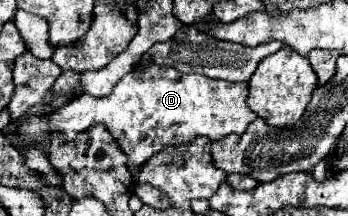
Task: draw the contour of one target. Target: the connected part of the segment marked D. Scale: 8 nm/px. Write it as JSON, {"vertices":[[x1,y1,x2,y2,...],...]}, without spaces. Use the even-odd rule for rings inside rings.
{"vertices":[[139,65,115,85,111,95,77,95,67,103,67,107,61,107,47,117,25,119,19,125,19,131,25,143,41,143,49,139,51,131,59,131,61,135,67,135,67,139,75,139,75,135,85,131,85,127,91,127,91,123,103,123,127,155,131,177,137,179,141,163,169,145,183,145,195,137,209,137,215,141,231,133,243,135,247,125,257,119,257,115,247,107,247,95,247,83,215,81,197,73,183,75,171,67]]}

